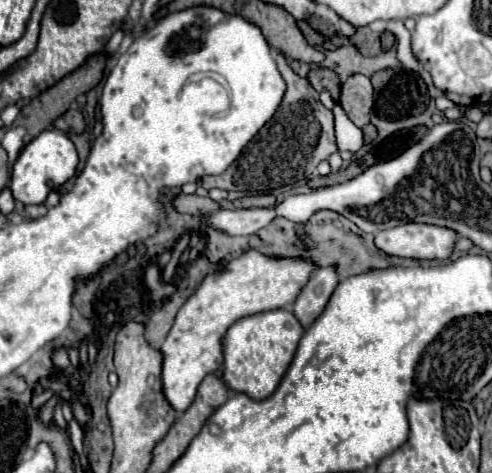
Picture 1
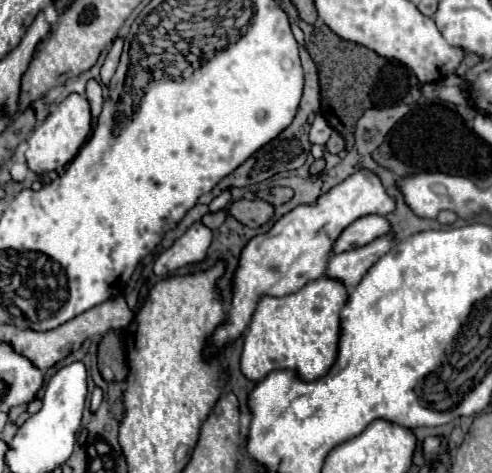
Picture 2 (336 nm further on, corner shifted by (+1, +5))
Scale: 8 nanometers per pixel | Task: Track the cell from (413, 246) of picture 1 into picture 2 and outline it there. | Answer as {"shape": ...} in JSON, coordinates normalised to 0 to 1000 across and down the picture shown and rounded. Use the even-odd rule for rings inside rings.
{"shape":[[[742,455],[726,467],[717,467],[681,510],[677,535],[697,535],[722,522],[738,522],[754,514],[758,505],[783,497],[791,488],[791,467],[774,455]]]}

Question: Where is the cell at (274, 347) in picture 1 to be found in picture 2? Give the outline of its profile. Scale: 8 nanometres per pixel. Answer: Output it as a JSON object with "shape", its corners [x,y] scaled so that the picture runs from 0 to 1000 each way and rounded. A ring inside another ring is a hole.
{"shape":[[[652,581],[604,619],[579,628],[535,628],[498,700],[490,784],[502,801],[530,805],[551,784],[591,780],[612,805],[657,797],[685,763],[693,708],[693,653],[709,632],[705,607],[689,590]]]}

